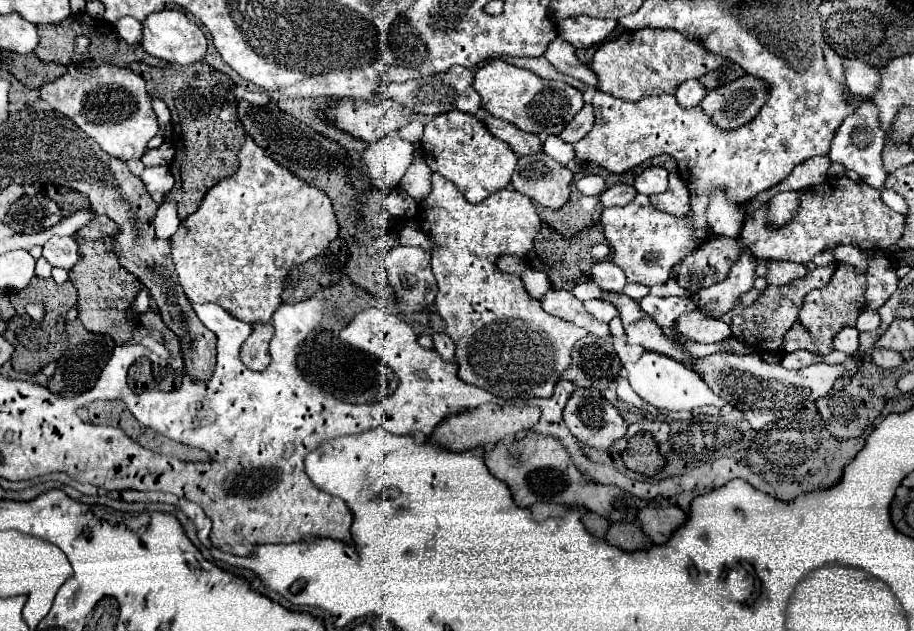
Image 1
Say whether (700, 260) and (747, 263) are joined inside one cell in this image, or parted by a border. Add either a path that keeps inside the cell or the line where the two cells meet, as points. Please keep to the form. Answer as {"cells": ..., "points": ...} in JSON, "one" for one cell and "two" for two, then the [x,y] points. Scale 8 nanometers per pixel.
{"cells":"two","points":[[692,294],[725,281],[731,267],[739,258],[740,242]]}

